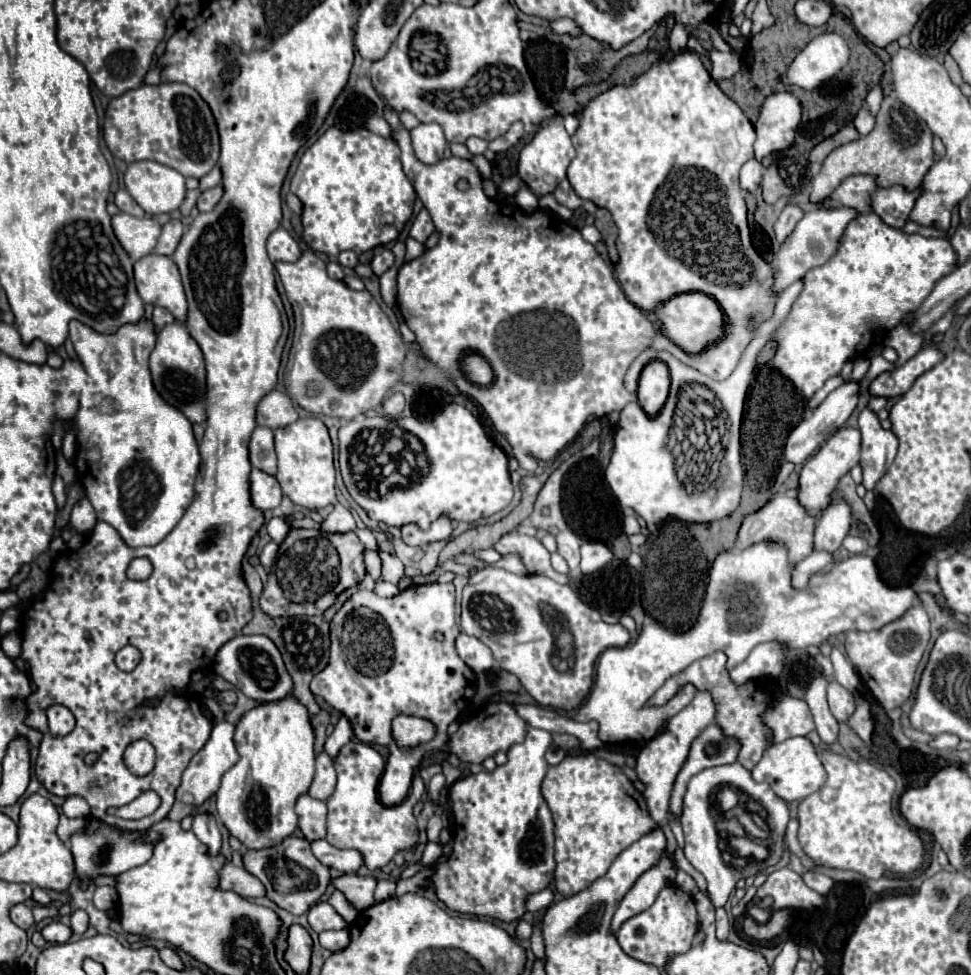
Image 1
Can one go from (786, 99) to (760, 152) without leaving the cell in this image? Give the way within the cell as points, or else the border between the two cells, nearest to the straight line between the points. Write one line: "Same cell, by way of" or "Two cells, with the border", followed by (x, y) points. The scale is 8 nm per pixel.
Same cell, by way of (785, 126)

